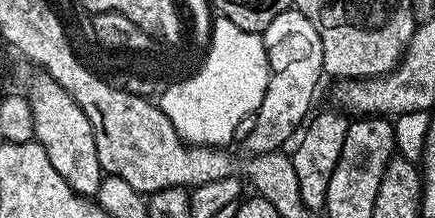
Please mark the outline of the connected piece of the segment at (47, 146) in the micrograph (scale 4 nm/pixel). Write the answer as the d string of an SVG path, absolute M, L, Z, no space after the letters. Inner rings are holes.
M40 76L29 86L27 99L34 118L36 141L47 152L47 160L55 164L55 172L67 180L67 184L82 196L96 195L103 177L99 156L95 148L95 136L91 120L79 108L79 104L54 78Z

